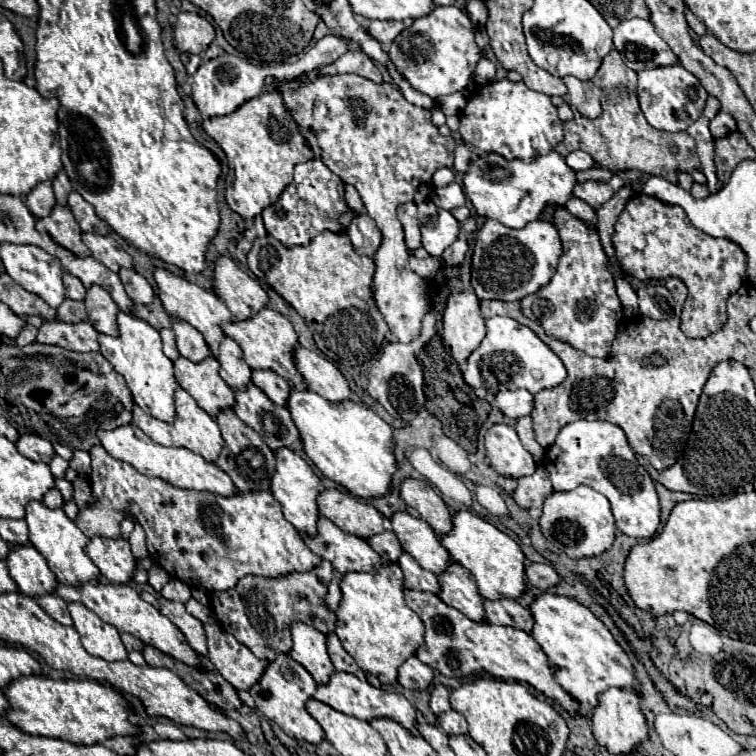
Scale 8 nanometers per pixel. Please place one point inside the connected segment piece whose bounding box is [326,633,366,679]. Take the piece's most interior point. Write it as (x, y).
(342, 661)

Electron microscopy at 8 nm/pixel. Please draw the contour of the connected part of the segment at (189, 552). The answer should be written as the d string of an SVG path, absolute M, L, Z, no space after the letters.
M102 445L90 449L92 455L92 473L90 487L94 503L80 509L74 523L86 537L120 537L120 523L126 517L134 517L136 523L144 527L148 557L152 563L164 567L172 579L178 579L192 585L202 585L212 591L232 589L244 575L264 575L264 577L282 577L294 571L308 571L320 563L320 557L314 555L300 533L286 523L282 515L282 505L270 495L270 491L246 491L232 497L220 497L208 491L178 489L160 477L146 477L138 473L128 463L122 463L106 453Z

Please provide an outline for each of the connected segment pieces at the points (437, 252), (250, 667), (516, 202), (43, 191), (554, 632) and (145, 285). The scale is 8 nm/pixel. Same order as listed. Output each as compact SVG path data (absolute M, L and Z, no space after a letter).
M432 201L418 205L418 219L422 229L422 247L432 255L440 257L460 233L458 221L444 209L436 207Z
M204 625L208 659L220 671L220 675L236 689L250 689L264 673L266 661L258 659L248 647L236 641L236 637L218 625Z
M550 151L534 161L508 161L502 155L488 153L470 163L468 173L464 173L464 193L472 201L478 217L496 219L506 227L522 229L530 221L536 221L544 207L566 205L566 201L574 197L574 181L576 173L564 163L558 151Z
M50 181L38 183L38 185L26 195L26 205L30 207L32 215L36 215L36 217L46 217L46 215L52 211L52 207L56 205L54 191L52 191L52 183L50 183Z
M542 593L532 601L530 613L534 617L530 635L546 653L548 663L554 669L556 683L576 701L580 701L584 709L592 709L598 703L598 693L606 691L608 687L634 691L636 679L628 655L614 641L612 633L592 615L590 609L562 595Z
M120 269L118 271L118 277L122 279L124 283L124 289L128 293L128 297L134 301L134 303L142 303L142 305L148 305L154 297L154 291L150 287L150 283L138 275L134 269Z

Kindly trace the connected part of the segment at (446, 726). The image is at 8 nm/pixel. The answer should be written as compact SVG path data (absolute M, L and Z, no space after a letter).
M448 711L448 713L442 713L438 715L440 719L440 729L448 735L462 735L462 733L468 733L468 723L464 719L462 713L458 711Z

